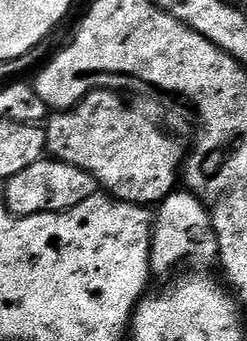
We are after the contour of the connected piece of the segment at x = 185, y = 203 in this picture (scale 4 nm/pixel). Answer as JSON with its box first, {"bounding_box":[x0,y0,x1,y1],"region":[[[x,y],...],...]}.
{"bounding_box":[150,191,220,278],"region":[[[177,191],[171,193],[165,201],[160,202],[154,213],[152,227],[152,250],[150,251],[150,263],[153,274],[158,278],[175,271],[179,265],[194,265],[190,267],[206,267],[202,265],[217,264],[220,252],[218,251],[218,239],[212,226],[212,215],[208,206],[191,191]]]}

